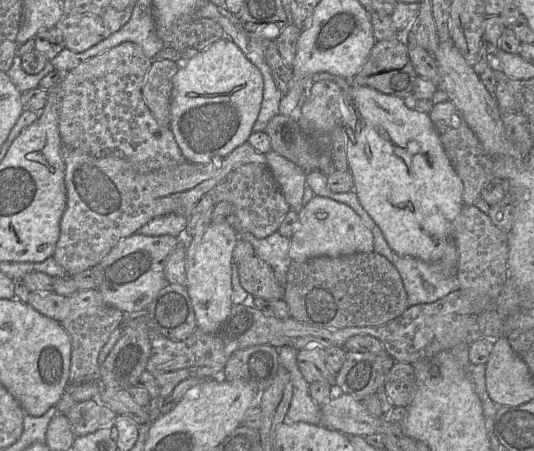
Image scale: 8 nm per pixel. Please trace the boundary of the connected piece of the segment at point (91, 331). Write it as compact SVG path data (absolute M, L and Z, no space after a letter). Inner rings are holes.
M96 289L79 290L69 296L69 313L59 322L69 334L71 340L71 366L69 384L80 384L99 380L100 363L98 355L112 331L124 320L124 312L106 304Z

